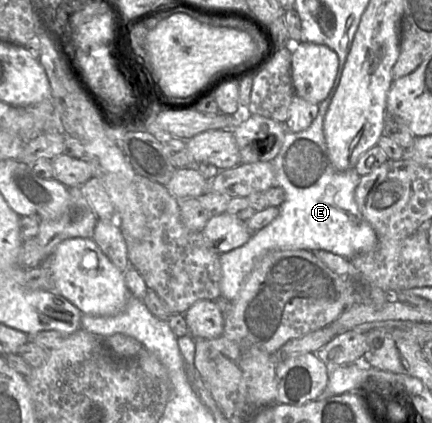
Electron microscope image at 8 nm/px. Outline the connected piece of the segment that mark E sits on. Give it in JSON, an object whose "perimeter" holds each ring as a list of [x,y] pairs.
{"perimeter":[[[343,69],[337,70],[332,89],[325,100],[319,104],[319,110],[312,124],[304,131],[293,133],[286,130],[284,143],[277,156],[272,160],[276,177],[276,185],[286,194],[285,201],[279,206],[278,216],[267,226],[252,234],[242,246],[227,253],[220,254],[222,278],[220,283],[221,295],[232,301],[237,296],[246,277],[254,268],[257,260],[265,253],[274,250],[324,250],[346,259],[367,254],[375,250],[378,236],[369,222],[361,214],[355,200],[355,189],[360,176],[355,168],[338,171],[330,162],[328,149],[323,132],[323,122],[331,100],[339,86]]]}

